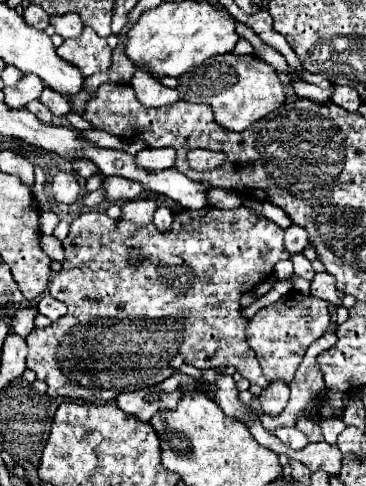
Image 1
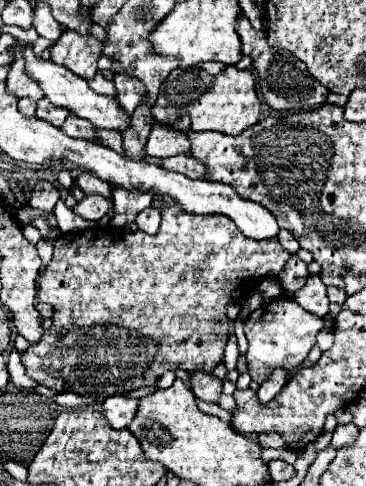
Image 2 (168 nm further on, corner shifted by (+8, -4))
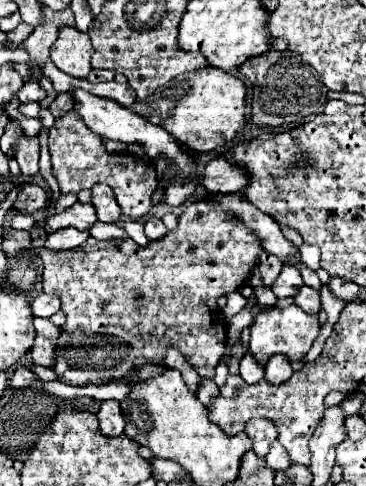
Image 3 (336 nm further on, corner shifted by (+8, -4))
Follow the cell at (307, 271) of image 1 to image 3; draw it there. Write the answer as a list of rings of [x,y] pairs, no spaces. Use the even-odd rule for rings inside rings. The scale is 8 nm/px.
[[[282,266],[280,276],[272,284],[272,292],[278,298],[286,298],[286,296],[296,296],[296,292],[302,286],[304,286],[304,280],[302,280],[300,272],[294,266]]]

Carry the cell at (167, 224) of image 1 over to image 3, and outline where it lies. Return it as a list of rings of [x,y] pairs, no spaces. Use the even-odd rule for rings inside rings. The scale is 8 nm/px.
[[[148,218],[148,220],[144,222],[144,232],[146,232],[148,240],[158,240],[160,236],[164,236],[166,226],[162,224],[160,218]]]

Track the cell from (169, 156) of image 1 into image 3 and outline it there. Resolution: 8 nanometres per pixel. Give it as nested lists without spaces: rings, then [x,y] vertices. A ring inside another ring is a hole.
[[[214,158],[206,164],[200,180],[210,192],[238,192],[246,184],[246,172],[224,158]]]

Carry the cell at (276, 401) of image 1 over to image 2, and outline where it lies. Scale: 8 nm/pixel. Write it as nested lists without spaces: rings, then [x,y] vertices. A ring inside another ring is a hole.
[[[276,368],[276,372],[272,372],[262,384],[260,384],[260,390],[258,390],[258,398],[262,404],[268,404],[286,384],[286,376],[288,376],[288,370],[284,368]]]

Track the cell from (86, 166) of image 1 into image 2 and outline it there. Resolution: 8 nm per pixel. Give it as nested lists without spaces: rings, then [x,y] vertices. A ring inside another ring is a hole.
[[[92,172],[80,174],[80,178],[76,180],[76,186],[82,188],[84,194],[100,194],[100,196],[112,200],[112,190],[110,190],[110,186],[108,186],[104,180],[100,180],[98,176],[92,176]]]

